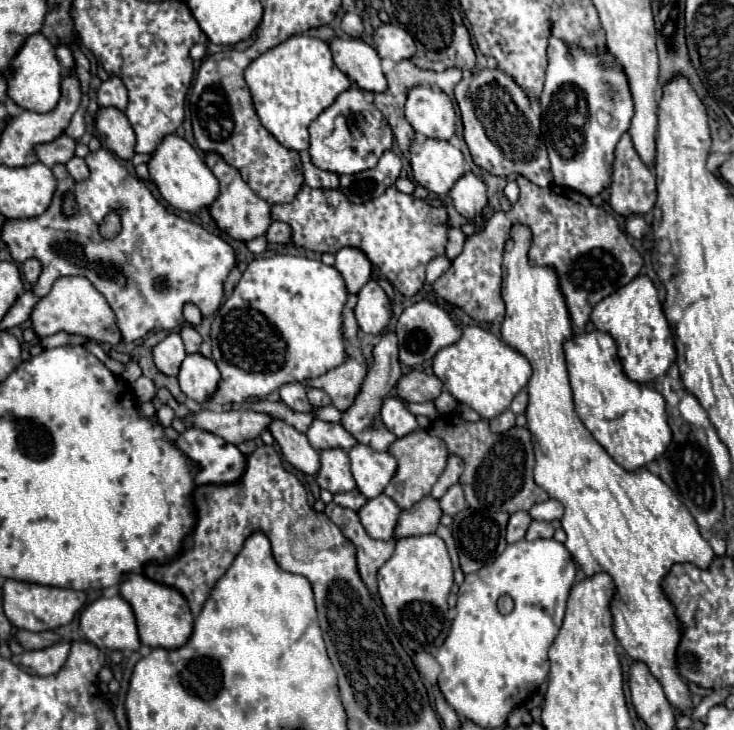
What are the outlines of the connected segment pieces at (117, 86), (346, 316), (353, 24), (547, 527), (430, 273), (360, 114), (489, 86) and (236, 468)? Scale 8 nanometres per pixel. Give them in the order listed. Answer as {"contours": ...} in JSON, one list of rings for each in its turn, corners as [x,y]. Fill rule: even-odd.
{"contours":[[[[109,77],[97,91],[97,103],[99,107],[115,107],[119,111],[125,111],[127,107],[127,89],[121,83],[119,77]]],[[[349,295],[345,311],[343,311],[343,331],[345,331],[347,341],[353,341],[357,337],[357,321],[355,321],[355,315],[353,315],[355,303],[357,303],[357,295]]],[[[345,13],[341,19],[341,29],[349,37],[361,37],[363,35],[363,21],[357,13]]],[[[531,521],[525,539],[533,541],[533,539],[541,539],[541,537],[553,537],[553,527],[547,521]]],[[[437,257],[427,265],[427,283],[431,285],[435,279],[439,279],[447,269],[449,269],[451,261],[447,257]]],[[[349,89],[341,93],[331,107],[327,107],[311,125],[309,125],[309,135],[311,135],[311,147],[309,147],[309,157],[315,167],[321,167],[323,171],[331,171],[337,175],[355,175],[361,171],[367,171],[377,165],[379,157],[391,149],[393,145],[393,131],[381,111],[373,103],[365,101],[365,95],[361,89]],[[339,113],[345,113],[349,117],[349,131],[351,139],[343,143],[343,147],[331,147],[331,131],[335,129],[335,117]],[[385,131],[385,137],[383,137]]],[[[501,69],[475,71],[469,79],[457,83],[455,99],[465,125],[465,141],[479,167],[499,177],[519,173],[539,187],[553,183],[547,147],[541,141],[541,119],[533,113],[525,91],[509,73]]],[[[187,427],[175,445],[199,465],[199,473],[195,475],[197,485],[237,483],[237,479],[241,479],[245,473],[247,457],[233,443],[227,443],[219,435],[197,427]]]]}

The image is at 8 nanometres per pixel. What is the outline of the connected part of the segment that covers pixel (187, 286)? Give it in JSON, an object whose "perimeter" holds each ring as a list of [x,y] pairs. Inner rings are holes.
{"perimeter":[[[99,149],[95,153],[89,153],[89,179],[75,183],[65,165],[55,165],[53,173],[59,181],[55,199],[51,207],[41,215],[33,219],[17,219],[7,221],[3,225],[3,241],[9,245],[9,251],[15,261],[25,261],[29,257],[39,259],[43,265],[43,273],[39,281],[33,287],[33,293],[41,299],[45,297],[53,283],[59,277],[65,275],[81,275],[91,281],[91,285],[107,299],[109,307],[117,315],[117,325],[121,329],[121,335],[125,341],[137,341],[153,331],[173,331],[185,323],[183,319],[183,307],[187,303],[193,303],[199,307],[203,317],[213,315],[221,301],[223,301],[223,283],[229,275],[229,271],[235,267],[235,251],[233,247],[223,241],[217,235],[207,233],[201,225],[183,221],[175,213],[169,213],[147,189],[147,185],[141,179],[135,179],[127,173],[127,169],[115,159],[115,155],[107,149]],[[75,191],[77,211],[75,217],[63,213],[63,199],[67,193]],[[119,209],[123,217],[123,233],[121,241],[117,239],[103,239],[99,235],[99,223],[103,221],[105,213]],[[157,285],[165,285],[165,291],[159,291]]]}

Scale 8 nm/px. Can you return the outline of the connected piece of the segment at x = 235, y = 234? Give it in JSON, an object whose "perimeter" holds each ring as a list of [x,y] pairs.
{"perimeter":[[[207,153],[205,163],[209,165],[213,175],[221,183],[221,193],[219,193],[217,201],[211,205],[211,215],[213,215],[215,223],[219,225],[219,229],[223,229],[229,237],[233,237],[237,241],[249,241],[249,239],[265,235],[265,231],[269,229],[269,223],[271,223],[271,205],[267,201],[263,201],[261,197],[257,197],[251,191],[251,187],[241,179],[239,171],[235,167],[227,165],[219,155]]]}

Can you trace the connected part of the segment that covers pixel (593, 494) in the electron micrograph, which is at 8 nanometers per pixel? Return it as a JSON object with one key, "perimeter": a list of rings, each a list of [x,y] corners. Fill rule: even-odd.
{"perimeter":[[[513,225],[503,255],[503,301],[507,313],[501,325],[501,337],[513,349],[523,353],[533,367],[533,375],[527,385],[529,405],[525,415],[527,415],[527,429],[531,431],[533,453],[535,453],[535,469],[533,469],[535,483],[543,491],[547,491],[551,499],[563,503],[565,513],[561,523],[563,523],[563,531],[567,533],[565,547],[569,549],[573,559],[583,567],[585,575],[595,575],[605,571],[613,577],[617,585],[617,593],[613,601],[613,621],[615,621],[613,625],[621,647],[633,661],[641,661],[647,665],[647,669],[663,685],[665,695],[675,709],[687,711],[693,707],[691,691],[687,683],[681,679],[681,675],[677,675],[677,643],[681,641],[681,621],[677,619],[675,607],[663,593],[661,583],[675,563],[693,563],[695,567],[705,569],[715,559],[715,553],[707,543],[707,539],[703,539],[703,535],[699,533],[693,515],[689,515],[687,507],[657,475],[653,475],[649,469],[641,469],[637,473],[625,471],[609,457],[609,453],[593,439],[593,435],[585,429],[585,425],[577,417],[565,355],[563,355],[563,343],[575,335],[575,329],[567,311],[565,297],[559,287],[557,271],[549,265],[543,267],[531,265],[527,255],[529,247],[531,247],[531,229],[527,225]]]}

